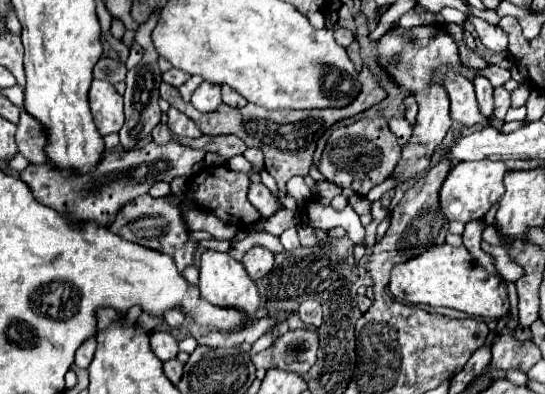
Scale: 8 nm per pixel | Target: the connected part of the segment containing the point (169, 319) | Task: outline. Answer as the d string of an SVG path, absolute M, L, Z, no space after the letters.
M172 309L164 315L164 323L170 327L170 329L180 329L182 323L184 323L184 313L180 309Z

